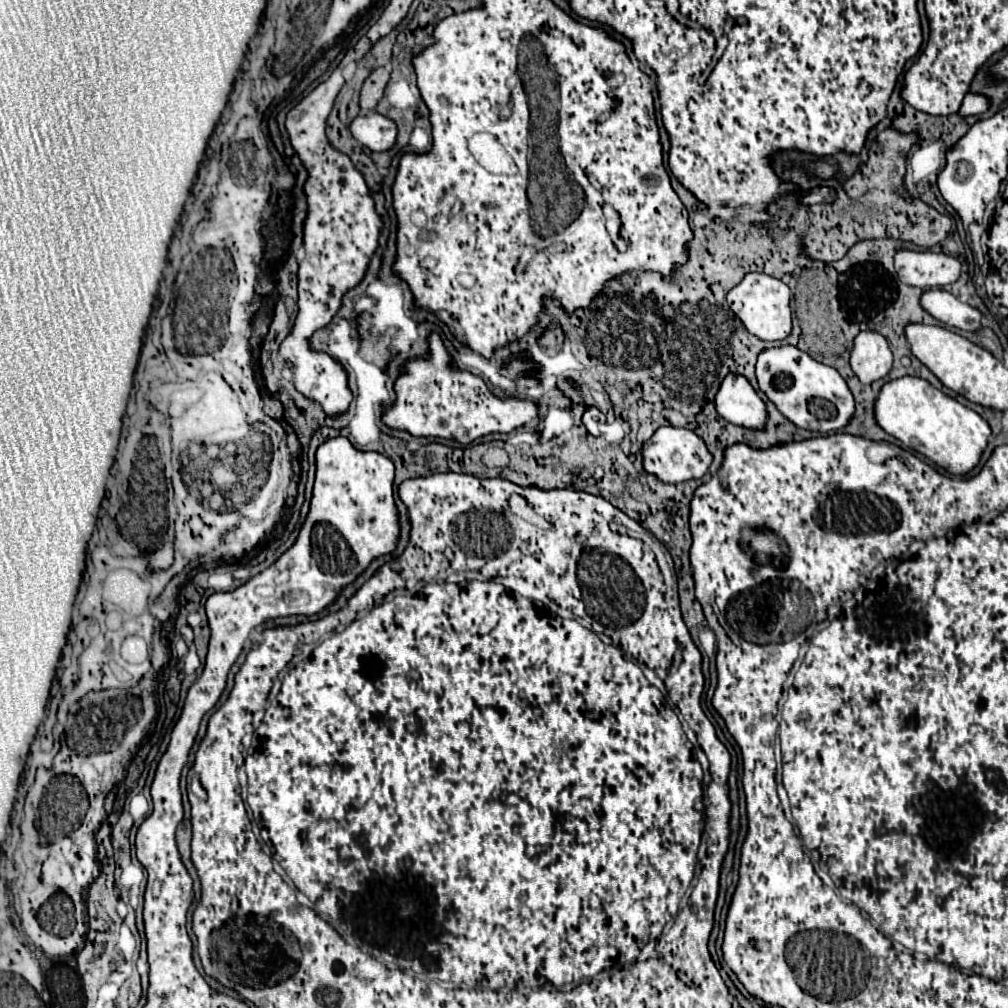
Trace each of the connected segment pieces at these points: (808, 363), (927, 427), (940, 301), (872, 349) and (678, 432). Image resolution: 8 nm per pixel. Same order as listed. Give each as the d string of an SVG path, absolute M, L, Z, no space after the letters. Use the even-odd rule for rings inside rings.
M780 346L780 348L764 350L756 362L756 378L758 378L760 390L768 396L768 400L772 400L776 404L776 408L798 428L806 428L806 430L824 434L830 430L844 428L850 422L850 418L854 416L854 398L852 398L852 392L848 390L844 378L834 368L814 362L806 352L798 350L796 346ZM810 398L830 400L836 406L838 416L834 416L830 420L820 420L820 418L812 416L808 412Z
M912 376L886 382L882 392L878 394L878 406L874 408L874 412L876 412L878 424L888 434L898 438L906 448L912 448L918 454L930 458L934 464L942 466L950 474L968 474L980 462L982 452L988 444L988 436L992 434L988 422L978 412L974 412L972 408L968 408L968 406L960 404L958 400L946 396L944 392L934 388L930 382L926 382L922 378L912 378Z
M946 290L924 292L922 308L942 324L954 326L958 330L970 330L970 332L982 330L982 312L966 302L960 302L954 294Z
M860 332L854 340L850 366L864 384L886 378L892 370L892 352L878 332Z
M662 426L654 432L654 436L644 442L644 468L646 472L654 474L662 482L686 482L694 478L702 478L712 464L712 454L706 448L706 442L692 430Z

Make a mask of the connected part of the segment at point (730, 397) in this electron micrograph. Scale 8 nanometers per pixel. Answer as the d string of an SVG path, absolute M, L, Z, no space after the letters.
M740 374L726 376L718 390L716 410L730 424L750 430L764 430L768 422L768 410L764 400Z

